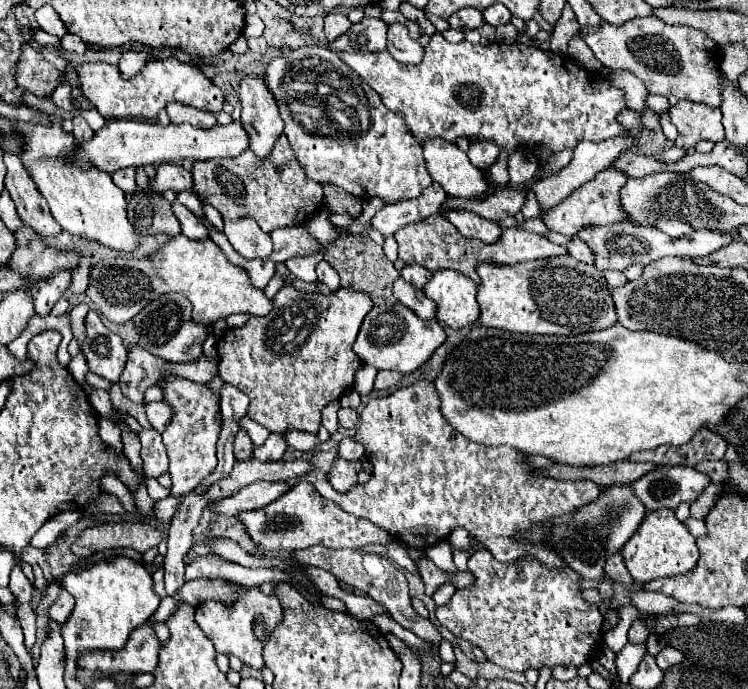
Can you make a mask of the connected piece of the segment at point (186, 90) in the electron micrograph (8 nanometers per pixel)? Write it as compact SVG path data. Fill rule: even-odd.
M168 58L168 60L156 60L148 62L136 76L124 80L118 72L118 66L110 64L78 64L74 66L80 82L82 82L82 92L84 96L98 108L98 112L108 120L108 118L144 118L144 120L154 120L156 114L166 106L168 100L182 102L186 106L194 106L198 110L206 110L212 114L218 114L224 104L224 92L214 86L202 70L198 70L192 64L184 64L178 58Z

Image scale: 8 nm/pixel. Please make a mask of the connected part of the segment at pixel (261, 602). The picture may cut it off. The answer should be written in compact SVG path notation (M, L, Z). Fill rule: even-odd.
M250 588L242 592L242 598L234 606L222 606L220 602L204 602L196 608L196 624L204 630L204 634L214 642L216 652L234 654L246 666L262 670L262 648L270 638L272 630L282 620L282 606L276 594L266 596L258 588Z

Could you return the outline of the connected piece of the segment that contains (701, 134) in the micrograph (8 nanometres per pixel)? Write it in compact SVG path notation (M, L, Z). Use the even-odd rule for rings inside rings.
M678 100L676 106L668 110L668 116L672 124L678 128L678 138L676 146L688 150L700 140L712 140L712 142L722 142L722 112L720 108L710 108L700 102L688 102L688 100Z

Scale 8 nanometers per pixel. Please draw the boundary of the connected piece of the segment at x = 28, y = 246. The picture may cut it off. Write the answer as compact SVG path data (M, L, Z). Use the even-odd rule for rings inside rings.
M22 226L16 236L16 250L12 254L12 270L28 276L46 278L58 270L68 270L78 264L78 254L58 254L54 248L44 246L42 238L28 226Z

